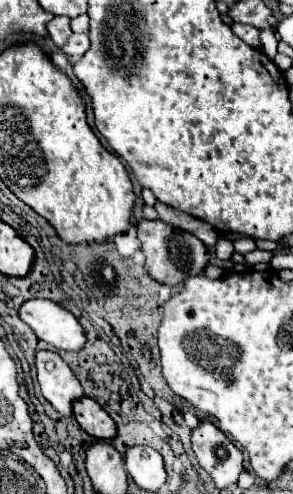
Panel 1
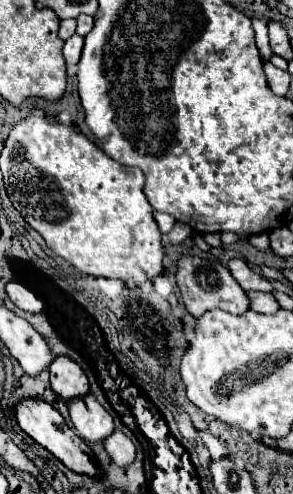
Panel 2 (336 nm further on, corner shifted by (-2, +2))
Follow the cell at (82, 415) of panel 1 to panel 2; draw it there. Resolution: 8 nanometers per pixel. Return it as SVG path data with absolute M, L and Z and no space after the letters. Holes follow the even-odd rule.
M56 357L48 371L50 371L52 391L58 397L62 397L64 401L78 399L80 395L90 393L90 385L88 385L88 379L86 379L84 371L72 359Z

